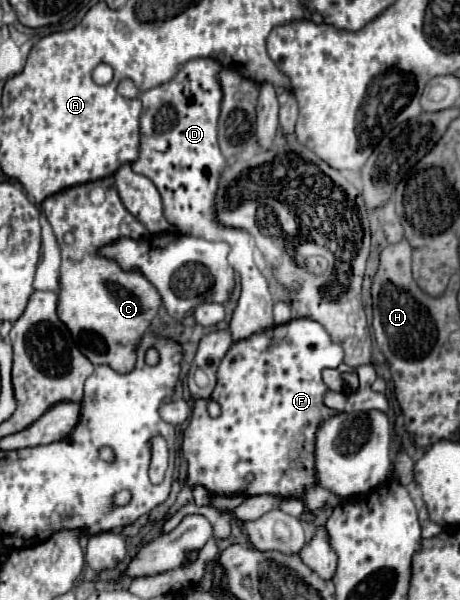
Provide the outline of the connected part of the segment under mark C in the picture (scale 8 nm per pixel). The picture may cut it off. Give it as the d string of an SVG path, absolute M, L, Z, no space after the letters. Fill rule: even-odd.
M113 177L59 191L47 197L41 207L55 231L63 257L57 307L61 321L69 327L79 351L93 365L109 365L117 373L129 373L135 367L139 341L159 313L161 295L141 273L121 271L115 261L97 255L101 245L119 237L141 239L147 235L147 229L125 209L109 179ZM91 187L105 187L107 199L101 205L89 201Z

